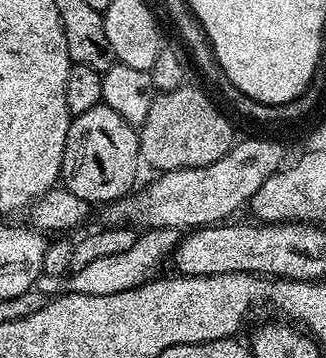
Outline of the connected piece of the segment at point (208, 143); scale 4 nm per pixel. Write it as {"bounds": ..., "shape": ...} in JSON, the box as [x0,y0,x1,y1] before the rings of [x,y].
{"bounds":[138,86,237,173],"shape":[[[184,86],[168,92],[159,92],[143,124],[138,125],[139,154],[144,165],[156,168],[156,173],[176,172],[186,168],[204,168],[221,158],[236,143],[237,135],[231,124],[219,113],[219,108],[199,88]]]}

